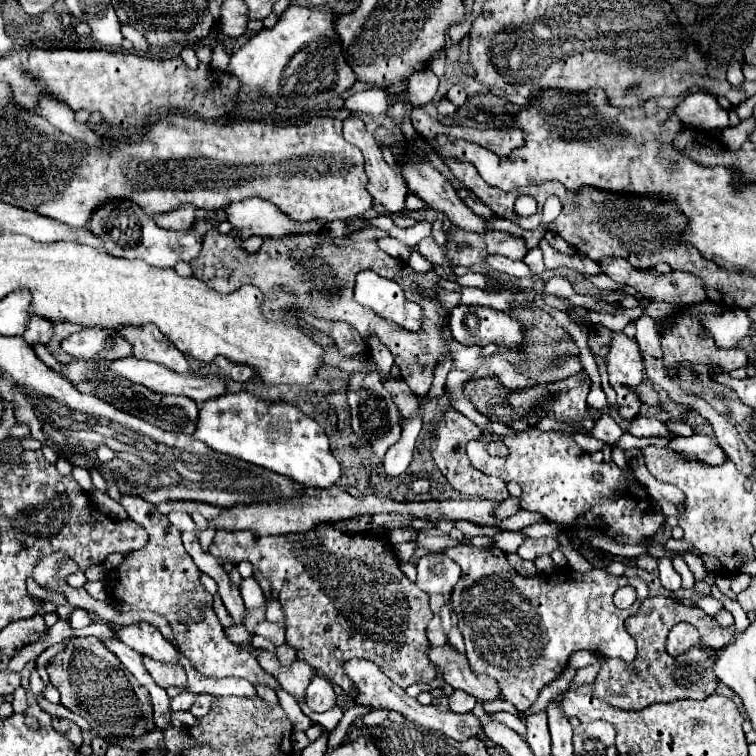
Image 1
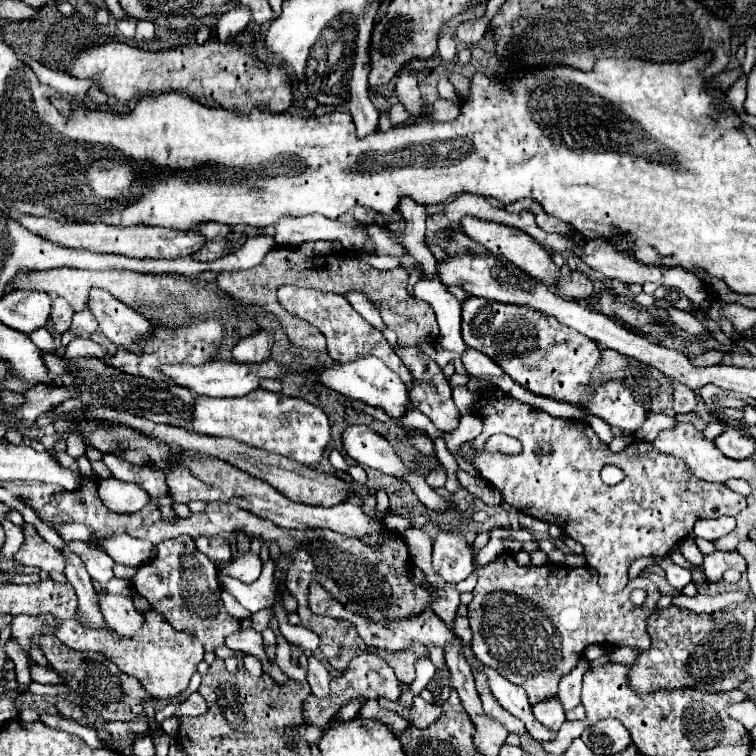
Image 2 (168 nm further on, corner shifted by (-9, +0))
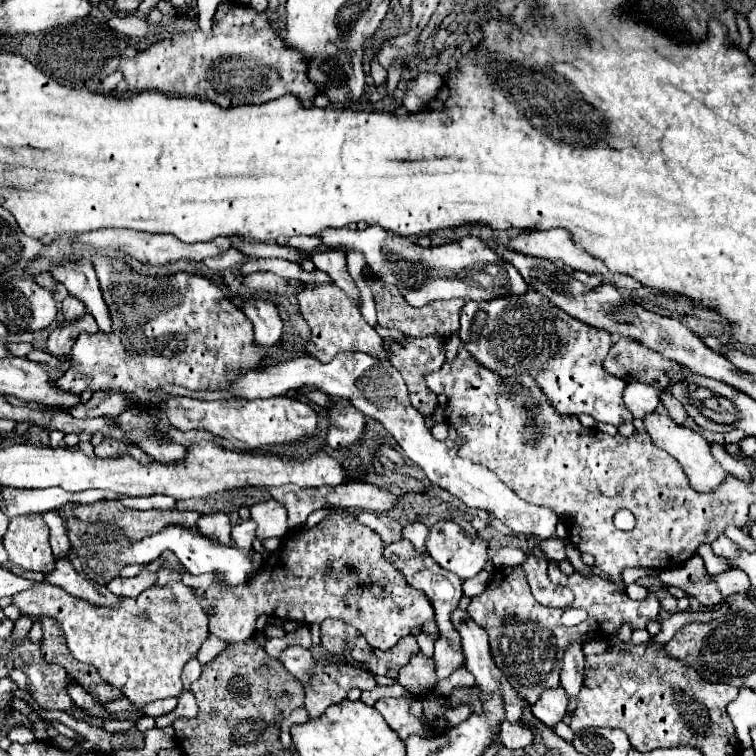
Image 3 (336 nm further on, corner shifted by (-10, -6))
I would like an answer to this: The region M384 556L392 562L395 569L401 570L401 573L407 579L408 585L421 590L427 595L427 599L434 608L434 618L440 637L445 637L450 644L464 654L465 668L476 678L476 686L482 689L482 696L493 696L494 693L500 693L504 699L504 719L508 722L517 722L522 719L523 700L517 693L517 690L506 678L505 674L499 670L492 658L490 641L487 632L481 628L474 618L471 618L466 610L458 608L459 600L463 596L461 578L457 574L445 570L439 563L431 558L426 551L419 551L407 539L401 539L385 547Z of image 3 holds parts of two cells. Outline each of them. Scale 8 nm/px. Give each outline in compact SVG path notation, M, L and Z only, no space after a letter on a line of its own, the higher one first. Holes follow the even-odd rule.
M401 539L385 547L384 556L392 562L395 569L401 570L401 573L407 579L408 585L414 586L415 589L421 590L427 595L427 599L431 602L434 608L434 618L439 631L440 637L445 637L450 641L450 644L458 650L462 649L461 638L459 631L455 630L454 623L452 623L451 614L458 609L459 600L463 596L461 578L457 574L445 570L439 563L431 558L426 551L419 551L407 539Z
M461 608L456 609L451 614L451 619L455 630L459 631L459 637L462 642L461 652L465 657L465 668L475 676L476 686L482 689L482 696L493 696L494 693L500 693L502 699L504 699L504 719L508 722L517 722L519 719L522 719L524 702L505 674L496 666L492 658L490 641L486 630L481 628L477 622L474 622L474 618L471 618L469 613L466 610L461 610Z

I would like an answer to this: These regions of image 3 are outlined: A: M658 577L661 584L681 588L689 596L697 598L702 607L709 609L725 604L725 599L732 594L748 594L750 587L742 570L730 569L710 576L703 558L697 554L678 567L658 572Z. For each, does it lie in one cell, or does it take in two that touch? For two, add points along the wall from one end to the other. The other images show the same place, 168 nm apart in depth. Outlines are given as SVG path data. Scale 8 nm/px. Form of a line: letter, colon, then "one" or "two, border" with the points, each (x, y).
A: two, border (711, 576), (716, 583), (716, 587), (725, 598)

